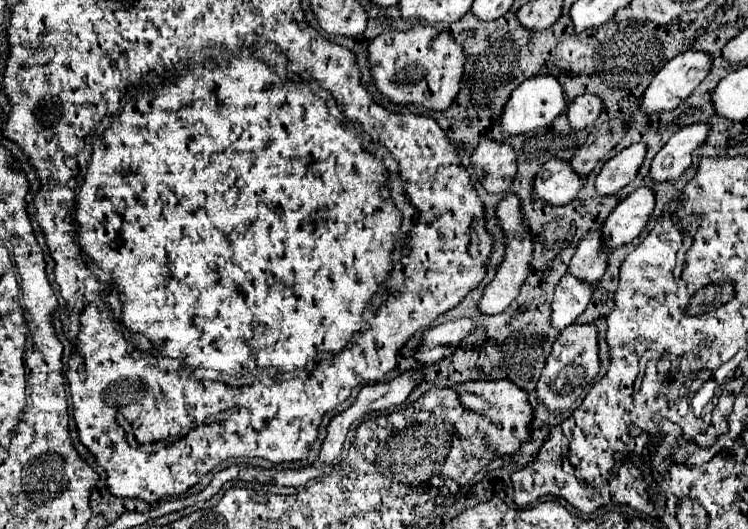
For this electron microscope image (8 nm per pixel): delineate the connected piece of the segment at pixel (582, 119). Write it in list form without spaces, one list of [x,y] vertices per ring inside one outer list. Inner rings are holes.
[[[584,93],[580,95],[576,101],[572,101],[568,105],[568,119],[570,119],[570,125],[574,129],[584,129],[588,125],[592,125],[600,113],[604,109],[604,103],[598,95],[592,95],[592,93]]]

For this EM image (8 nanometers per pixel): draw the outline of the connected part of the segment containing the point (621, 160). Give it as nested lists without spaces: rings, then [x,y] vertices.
[[[646,143],[630,145],[628,149],[614,155],[604,163],[602,171],[596,177],[596,191],[600,195],[614,195],[630,181],[636,179],[638,169],[646,157]]]

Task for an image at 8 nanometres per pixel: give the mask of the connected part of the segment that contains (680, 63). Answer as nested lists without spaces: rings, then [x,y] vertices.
[[[684,51],[684,53],[676,55],[652,79],[650,87],[644,93],[642,109],[646,113],[662,113],[662,111],[676,109],[704,81],[704,77],[710,73],[710,67],[712,67],[712,57],[708,53],[704,53],[704,51]]]

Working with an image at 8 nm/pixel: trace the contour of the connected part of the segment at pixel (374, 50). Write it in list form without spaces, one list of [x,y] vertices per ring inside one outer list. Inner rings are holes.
[[[414,25],[406,31],[388,31],[370,43],[368,55],[374,85],[396,105],[446,111],[460,91],[466,53],[448,31],[440,31],[432,25]]]

